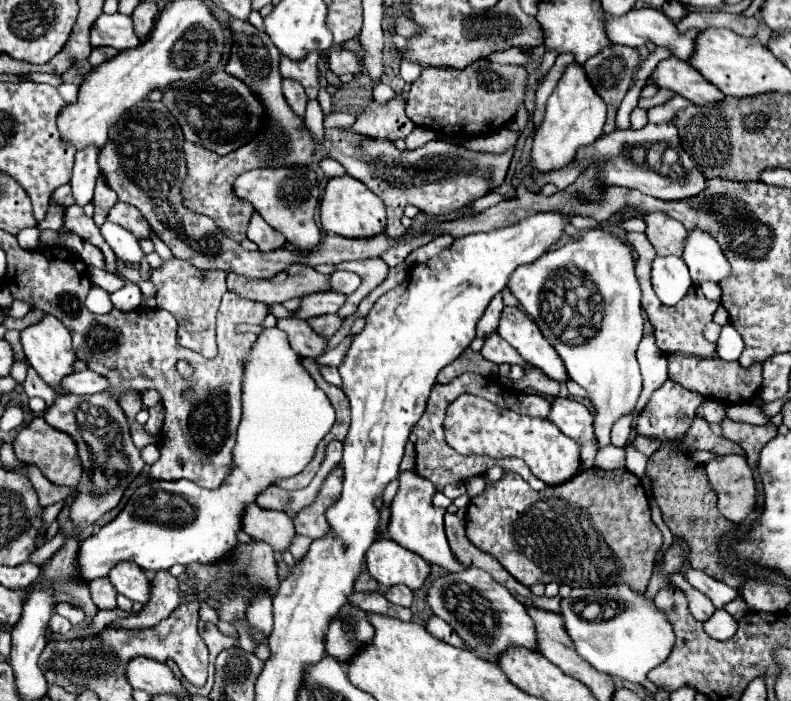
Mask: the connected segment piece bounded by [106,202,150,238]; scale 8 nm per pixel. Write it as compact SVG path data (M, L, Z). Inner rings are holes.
M116 202L108 214L106 214L106 220L108 222L114 222L114 224L120 224L122 228L126 228L128 232L132 232L136 238L148 238L148 222L146 218L142 216L142 212L138 212L138 208L130 206L130 204L124 204L124 202Z

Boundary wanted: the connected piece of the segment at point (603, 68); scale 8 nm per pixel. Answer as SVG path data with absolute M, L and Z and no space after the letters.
M610 44L584 62L586 74L596 88L596 92L608 104L608 120L604 130L607 134L616 130L616 112L634 82L636 66L640 64L640 54L636 48Z

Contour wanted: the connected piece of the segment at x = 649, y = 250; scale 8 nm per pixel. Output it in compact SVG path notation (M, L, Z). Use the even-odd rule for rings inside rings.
M630 232L626 236L626 240L628 240L628 244L632 244L632 248L636 252L636 276L638 276L640 288L642 288L642 308L644 308L644 312L648 314L650 322L656 328L654 338L656 338L658 348L664 354L682 352L682 354L692 354L692 356L698 356L698 358L714 356L716 354L716 344L708 342L704 338L704 328L706 328L708 322L712 322L712 316L714 316L718 304L716 302L708 302L700 290L692 290L676 306L664 306L656 298L656 294L652 290L652 282L650 282L650 268L652 268L652 260L654 260L652 244L648 242L646 234L636 234L636 232Z

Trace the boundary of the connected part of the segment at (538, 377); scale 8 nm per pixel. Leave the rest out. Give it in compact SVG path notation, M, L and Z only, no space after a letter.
M526 368L526 374L522 378L522 384L518 384L520 388L532 388L536 392L542 392L546 396L558 396L558 382L550 380L548 376L532 370L532 368Z

